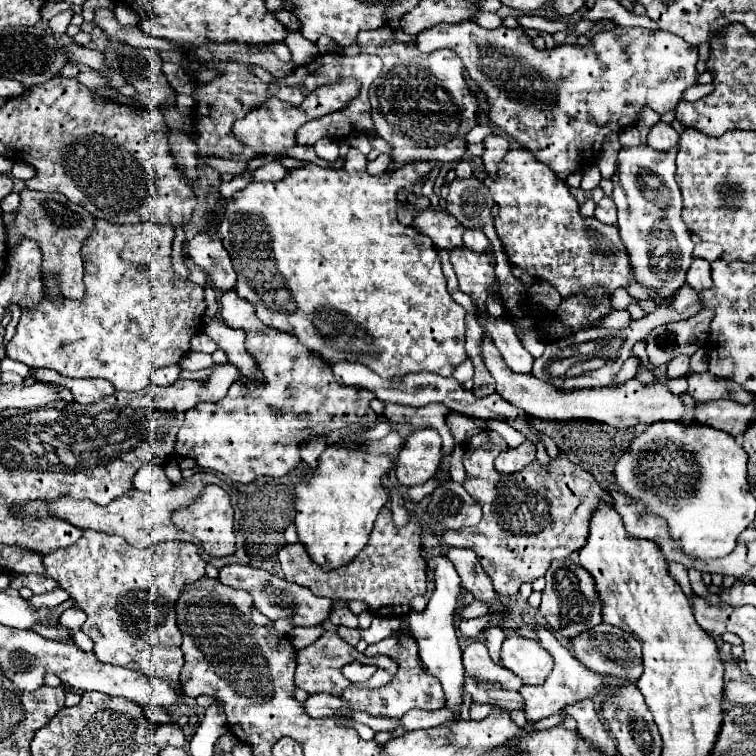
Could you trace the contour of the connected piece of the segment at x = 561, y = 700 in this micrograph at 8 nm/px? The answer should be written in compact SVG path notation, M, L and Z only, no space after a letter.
M534 625L534 631L538 635L538 643L552 655L554 669L550 671L548 679L540 687L522 687L520 689L520 695L526 701L526 717L528 717L530 723L540 721L544 717L550 717L554 713L560 713L562 707L572 705L580 699L592 699L592 697L600 695L604 689L608 689L608 683L604 683L604 677L598 675L598 673L592 673L590 669L580 665L578 659L574 659L568 653L568 649L558 643L558 639L552 635L550 629L546 629L544 625Z

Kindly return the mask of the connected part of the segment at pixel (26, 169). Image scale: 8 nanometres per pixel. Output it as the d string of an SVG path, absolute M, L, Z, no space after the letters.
M22 161L16 162L11 170L12 176L22 179L22 181L26 181L26 179L34 177L34 173L36 173L36 171L34 171L34 167Z

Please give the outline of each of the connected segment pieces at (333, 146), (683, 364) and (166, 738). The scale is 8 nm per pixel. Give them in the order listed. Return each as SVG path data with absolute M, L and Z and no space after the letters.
M324 137L316 142L314 151L316 151L316 155L318 155L320 159L324 159L324 161L334 161L339 154L338 141L330 141L330 138Z
M680 355L680 357L676 357L674 361L670 361L670 363L668 363L668 371L666 371L668 379L684 377L684 375L688 373L688 369L690 369L688 365L690 365L690 357L686 357L686 355Z
M166 723L166 725L158 725L154 729L154 743L162 749L162 747L168 747L168 745L174 745L174 747L184 747L186 745L186 737L182 733L182 729L174 723Z

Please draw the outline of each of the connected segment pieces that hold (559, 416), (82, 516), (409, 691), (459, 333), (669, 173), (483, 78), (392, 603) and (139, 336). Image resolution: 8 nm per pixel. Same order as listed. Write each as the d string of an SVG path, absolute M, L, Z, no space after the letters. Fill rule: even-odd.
M488 331L482 335L482 359L496 381L496 393L514 407L524 409L530 417L544 421L596 421L606 423L616 429L630 429L652 425L656 421L682 421L684 419L684 403L678 395L668 391L666 385L654 383L650 387L638 383L636 379L626 381L620 387L602 387L602 389L572 389L564 391L552 383L544 383L532 375L514 373L502 359L500 351L488 337Z
M184 481L184 485L176 485L172 487L168 493L162 495L148 495L144 491L130 491L124 497L114 499L110 505L96 505L88 499L82 501L74 501L70 497L62 497L56 503L42 503L42 501L32 501L28 505L24 505L20 511L24 511L24 515L58 515L60 519L80 527L80 529L94 529L94 531L102 531L102 533L112 533L112 535L120 535L124 537L132 547L152 547L160 541L172 541L179 533L179 529L170 521L172 509L180 509L186 507L188 503L192 503L192 499L196 499L196 495L200 495L204 487L202 485L190 485L188 481Z
M394 633L394 635L386 637L384 641L380 641L376 645L368 645L364 653L382 653L382 655L394 657L394 661L398 663L398 673L382 689L356 689L356 687L344 689L342 699L352 709L364 711L368 715L384 715L384 717L400 719L410 709L436 711L436 709L444 707L444 691L432 675L428 675L426 671L420 669L420 665L418 665L418 647L416 647L416 641L412 637L408 637L406 633Z
M350 149L342 169L324 169L324 167L318 167L316 163L308 163L306 167L290 169L288 175L278 183L250 183L246 189L238 191L234 195L234 199L228 203L226 215L218 227L218 237L224 243L226 251L230 253L234 271L238 275L236 293L254 305L256 315L260 317L262 323L266 323L268 327L276 327L278 331L288 331L290 335L296 335L300 339L300 343L304 343L304 347L318 353L328 363L336 363L336 361L362 363L384 379L402 379L408 373L420 373L420 371L450 377L454 373L454 369L462 361L468 359L466 349L464 349L464 341L466 341L464 339L464 309L458 303L454 303L454 299L446 291L446 277L442 273L438 249L434 247L432 239L428 239L426 235L420 235L420 231L416 231L414 227L400 225L396 219L398 189L414 193L413 187L416 183L428 181L428 175L430 175L434 163L424 163L424 161L408 163L408 165L402 165L400 169L396 169L392 175L376 175L376 177L366 173L366 163L368 163L368 159L358 149ZM266 247L272 249L270 255L268 255L268 251L258 251L258 249L266 249Z
M648 145L624 147L618 153L618 169L616 169L614 177L612 177L612 181L614 181L612 199L614 199L614 203L618 207L620 239L624 243L624 249L628 251L628 259L630 259L630 267L632 267L636 283L658 295L654 299L656 305L666 303L668 299L672 299L672 295L676 295L676 291L686 283L686 271L688 271L688 267L692 263L692 251L694 251L690 231L688 231L686 223L680 217L682 193L680 193L680 187L678 187L678 183L674 179L676 151L678 151L678 145L672 147L672 153L658 153Z
M474 21L456 25L436 25L422 31L416 37L416 45L422 53L436 49L452 49L464 63L468 75L478 83L478 89L486 95L490 105L488 119L504 129L524 149L530 149L542 163L552 167L564 181L570 173L594 165L602 149L602 141L624 127L634 125L638 111L644 107L670 111L682 101L682 93L698 83L698 49L684 43L678 35L668 31L648 31L642 27L616 27L612 31L600 31L594 35L594 45L560 45L554 49L538 51L526 29L498 27L484 29Z
M384 507L374 523L370 533L368 547L350 563L348 567L340 567L336 571L322 571L312 559L308 559L306 547L302 543L284 545L278 553L278 561L284 571L284 579L288 583L296 583L308 587L318 597L336 599L358 599L366 603L366 607L382 617L402 617L410 611L410 601L416 595L426 593L426 563L420 555L420 521L410 517L410 521L402 527L394 525L392 511Z
M104 219L94 221L94 231L92 235L84 241L82 245L82 259L84 259L84 285L86 285L86 297L80 301L74 299L60 299L60 303L52 303L48 295L42 295L40 303L36 309L22 309L22 317L16 327L16 335L8 343L8 357L20 363L26 363L28 367L44 367L44 369L54 369L64 377L100 377L110 381L116 389L122 391L140 391L150 385L150 373L154 369L172 365L180 361L188 351L190 351L190 339L200 331L202 327L202 315L206 311L206 301L204 301L204 289L200 285L194 285L180 275L174 273L172 269L172 239L174 231L170 225L156 225L156 223L136 223L136 225L114 225Z

